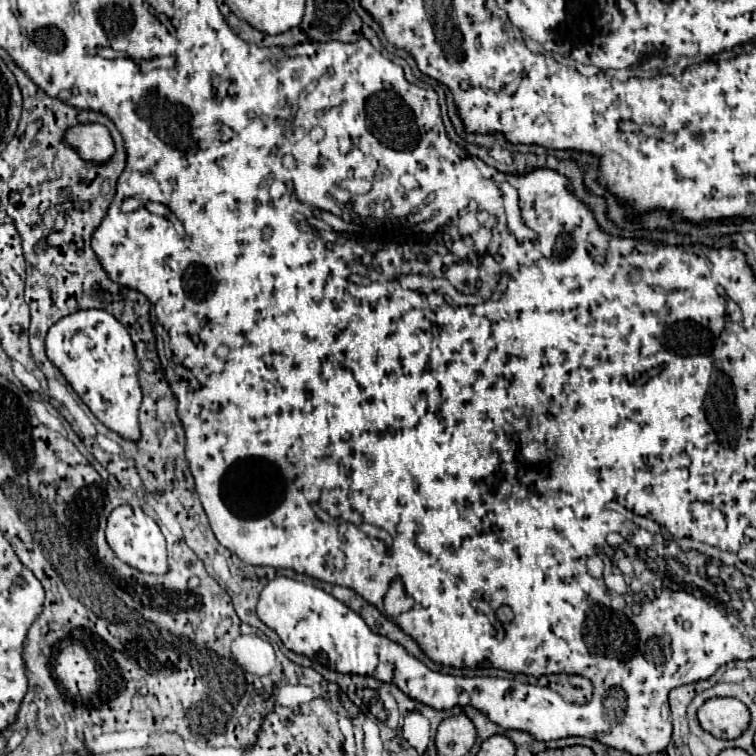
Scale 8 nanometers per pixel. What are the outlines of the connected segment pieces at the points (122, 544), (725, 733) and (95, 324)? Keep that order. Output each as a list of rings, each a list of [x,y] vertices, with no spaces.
[[[119,506],[111,512],[107,520],[107,544],[117,554],[117,558],[131,568],[147,574],[165,574],[167,572],[167,554],[165,554],[165,536],[161,534],[157,522],[147,516],[141,508]]]
[[[711,698],[697,710],[697,718],[705,732],[733,740],[749,724],[749,710],[737,698]]]
[[[79,310],[49,328],[45,346],[49,360],[61,370],[89,410],[113,432],[123,438],[137,440],[137,410],[141,404],[141,388],[137,380],[139,368],[135,362],[135,348],[125,326],[105,310]]]

